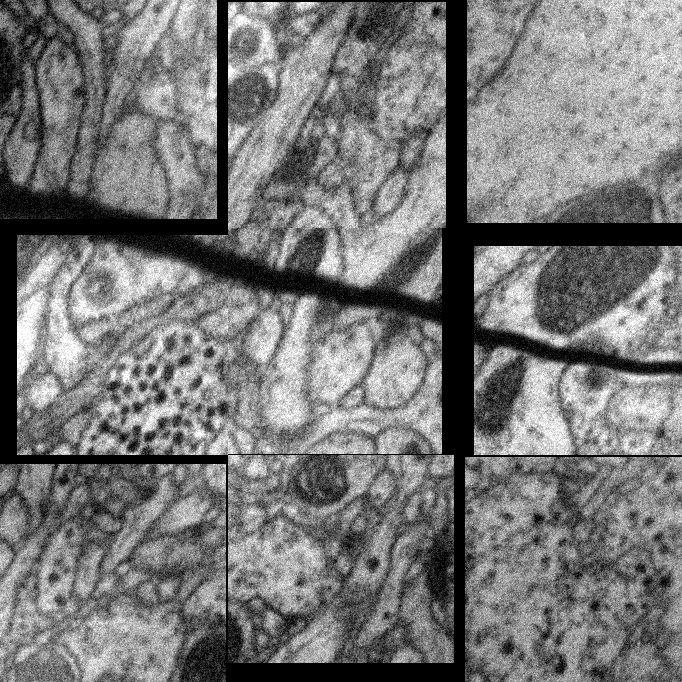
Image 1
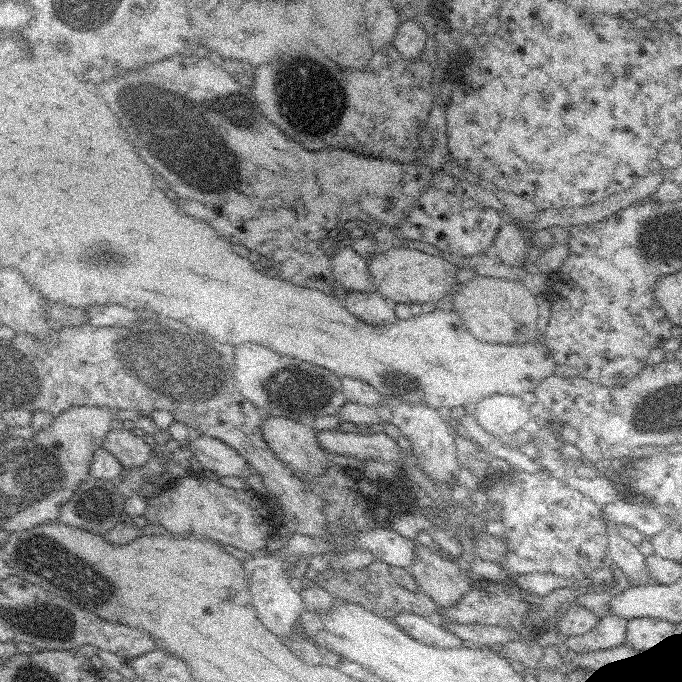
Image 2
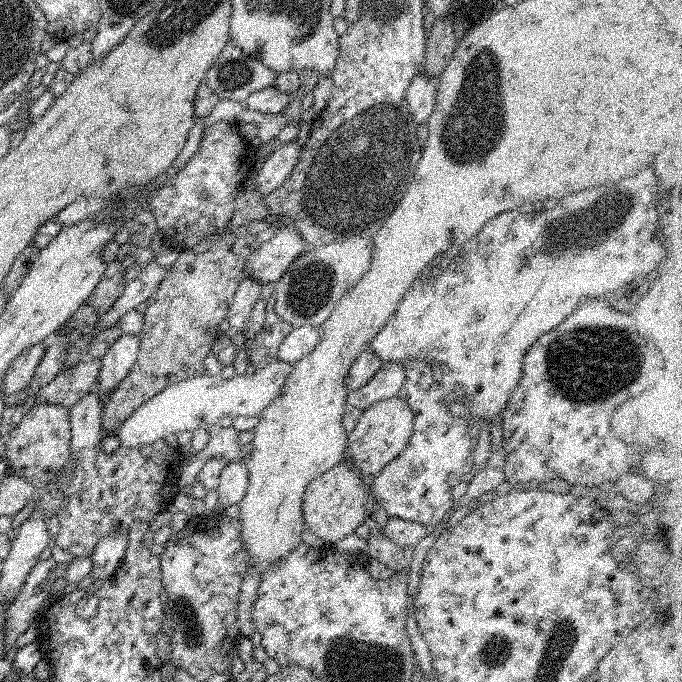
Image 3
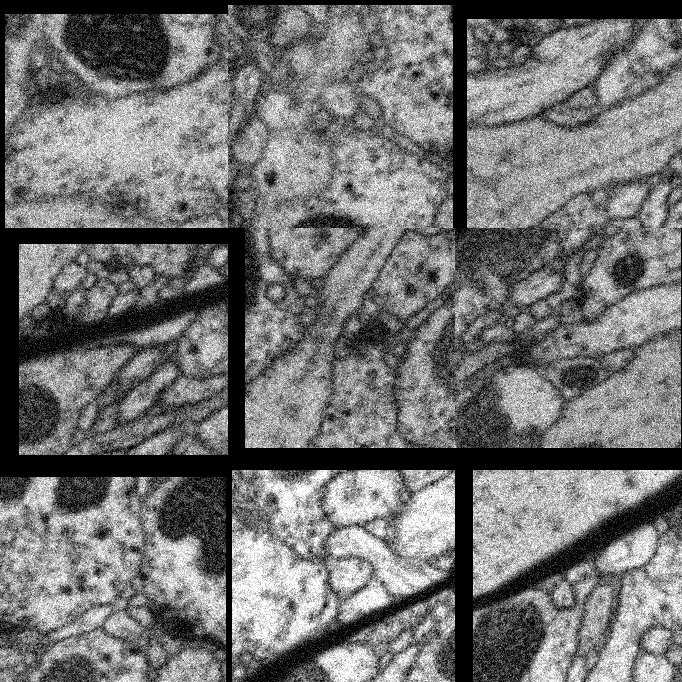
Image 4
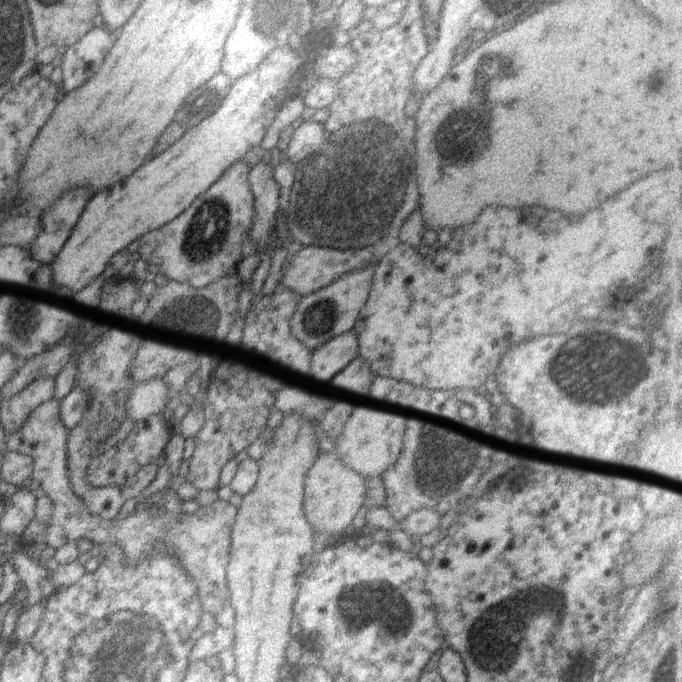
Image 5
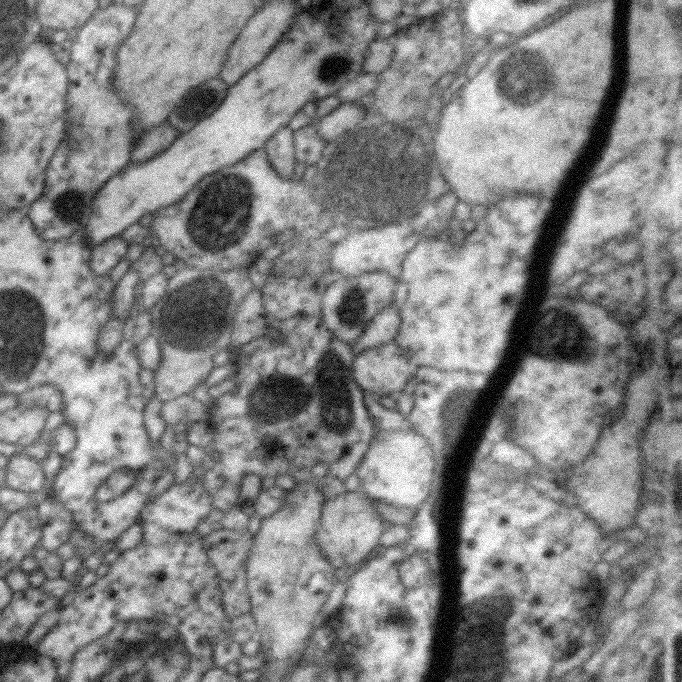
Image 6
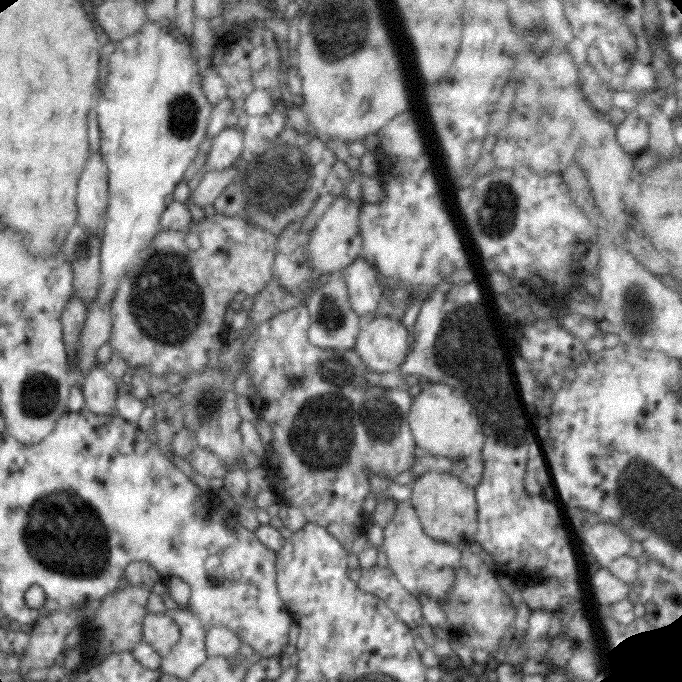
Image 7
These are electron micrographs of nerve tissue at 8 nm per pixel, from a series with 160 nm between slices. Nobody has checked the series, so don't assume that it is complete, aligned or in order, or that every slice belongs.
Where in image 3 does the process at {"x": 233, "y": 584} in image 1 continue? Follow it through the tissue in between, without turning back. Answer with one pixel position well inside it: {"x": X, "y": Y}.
{"x": 319, "y": 610}

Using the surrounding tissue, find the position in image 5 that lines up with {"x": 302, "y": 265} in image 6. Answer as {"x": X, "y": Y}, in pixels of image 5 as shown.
{"x": 283, "y": 283}

